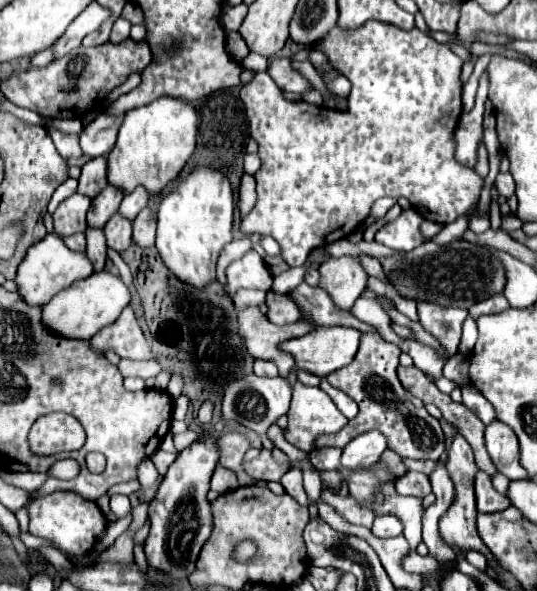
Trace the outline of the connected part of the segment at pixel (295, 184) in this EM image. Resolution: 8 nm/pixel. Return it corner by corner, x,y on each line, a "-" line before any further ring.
369,21
369,23
363,23
361,27
357,29
343,29
343,27
333,27
323,39
319,39
315,43
315,49
325,53
327,59
331,63
335,63
335,67
347,77
351,79
353,83
353,89
349,93
349,111
337,111
337,109
329,109
329,107
323,107
323,105
311,105
311,103
305,103
305,101
287,101
283,97
283,93
277,89
275,81
267,75
267,71
261,71
253,77
251,83
243,85
241,87
241,101
245,105
245,113
247,113
247,119
249,119
249,127
251,127
251,135
253,139
259,143
259,157
263,161
261,169
253,175
255,181
257,181
257,203
255,207
241,219
241,231
243,233
261,233
261,235
271,235
279,245
281,245
281,251
283,251
283,259
289,263
289,267
301,267
307,259
307,255
315,249
315,247
323,247
323,245
329,245
337,239
343,239
347,237
349,233
353,233
371,213
371,207
377,199
381,197
407,197
411,201
411,205
429,221
435,221
435,223
441,223
441,225
447,225
447,223
453,223
455,219
463,217
477,201
479,201
479,195
483,191
483,177
479,177
473,169
467,169
463,165
459,165
453,157
453,151
455,151
455,141
453,141
453,133
455,133
455,127
457,127
457,121
459,121
459,115
461,115
461,71
463,61
457,57
447,45
441,43
433,43
432,38
426,33
419,30
417,27
413,27
411,31
403,31
401,27
395,27
395,25
389,25
389,23
383,23
383,21

